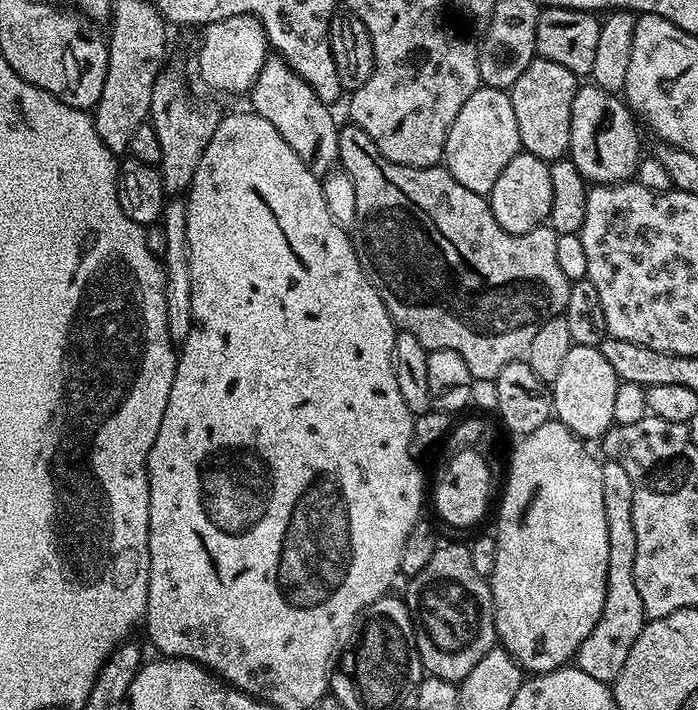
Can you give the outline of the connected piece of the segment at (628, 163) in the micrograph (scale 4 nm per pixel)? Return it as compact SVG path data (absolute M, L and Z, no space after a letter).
M584 82L576 89L574 106L570 114L570 146L568 156L578 166L584 179L592 184L623 184L631 181L636 174L636 167L642 159L640 136L636 133L637 117L631 108L617 93L607 92L594 83Z

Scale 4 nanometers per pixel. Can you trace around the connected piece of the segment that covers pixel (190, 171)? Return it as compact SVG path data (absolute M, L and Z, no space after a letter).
M161 71L156 79L152 95L150 123L158 134L158 143L162 145L162 158L159 162L165 193L187 193L190 182L194 178L194 170L198 170L198 162L202 162L202 150L214 138L214 130L222 115L212 104L195 104L184 89L184 80L176 72Z

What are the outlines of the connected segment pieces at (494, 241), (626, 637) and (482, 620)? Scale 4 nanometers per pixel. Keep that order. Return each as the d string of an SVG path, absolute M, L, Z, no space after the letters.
M351 122L345 124L346 126L343 125L338 134L338 154L340 155L338 164L350 178L350 182L354 182L356 257L360 259L360 265L366 278L374 286L374 290L378 290L392 323L399 331L414 334L414 338L418 338L418 342L422 342L424 348L454 350L454 354L462 354L462 362L466 362L466 370L470 370L473 380L495 380L496 375L507 364L521 359L527 353L530 342L534 342L534 334L538 334L538 330L551 316L561 315L565 311L571 283L558 266L556 232L550 226L541 226L526 234L510 234L506 230L502 230L502 226L498 226L498 218L494 218L487 199L474 194L474 190L466 190L466 186L462 186L462 182L458 182L451 176L447 168L443 166L411 168L405 164L390 162L390 158L386 158L378 150L378 146L374 146L374 138L370 138L370 134L366 134L366 130L362 130Z
M605 459L601 463L600 473L602 502L606 506L606 534L610 542L608 585L602 614L594 630L590 630L586 642L578 646L574 664L582 670L582 674L590 674L590 678L598 678L598 682L611 685L618 674L622 674L626 654L630 654L630 646L638 642L638 634L642 634L646 617L638 586L634 586L634 554L638 554L638 538L634 534L634 486L630 486L630 474L626 474L616 460Z
M441 543L434 558L411 576L407 584L402 599L412 615L421 669L440 680L464 680L498 644L492 617L492 585L474 570L468 544Z

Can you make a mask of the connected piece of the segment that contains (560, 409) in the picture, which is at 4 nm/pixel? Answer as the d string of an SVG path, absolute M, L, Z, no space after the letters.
M573 344L570 354L566 354L562 367L558 369L558 378L554 378L550 385L555 419L566 425L581 440L599 441L613 427L615 394L621 383L610 367L610 362L602 358L599 347Z

